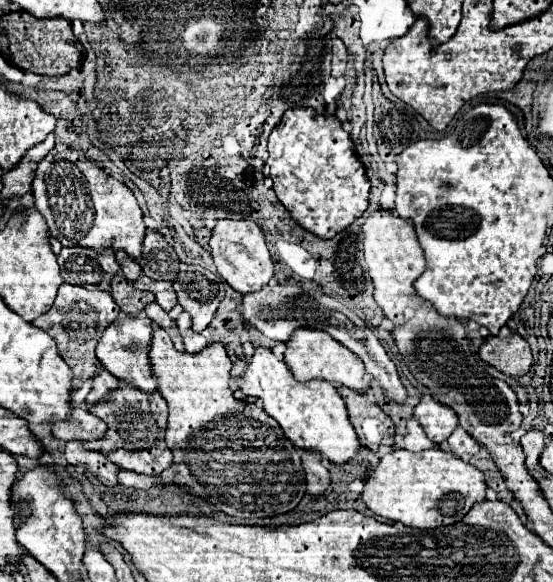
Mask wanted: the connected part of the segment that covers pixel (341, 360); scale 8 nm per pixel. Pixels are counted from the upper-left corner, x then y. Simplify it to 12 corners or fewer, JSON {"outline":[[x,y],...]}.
{"outline":[[298,329],[284,361],[298,381],[366,393],[364,363],[322,331]]}

